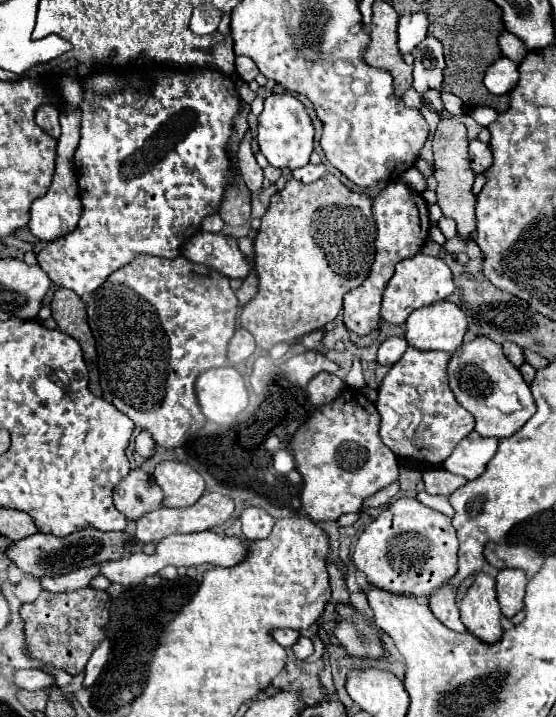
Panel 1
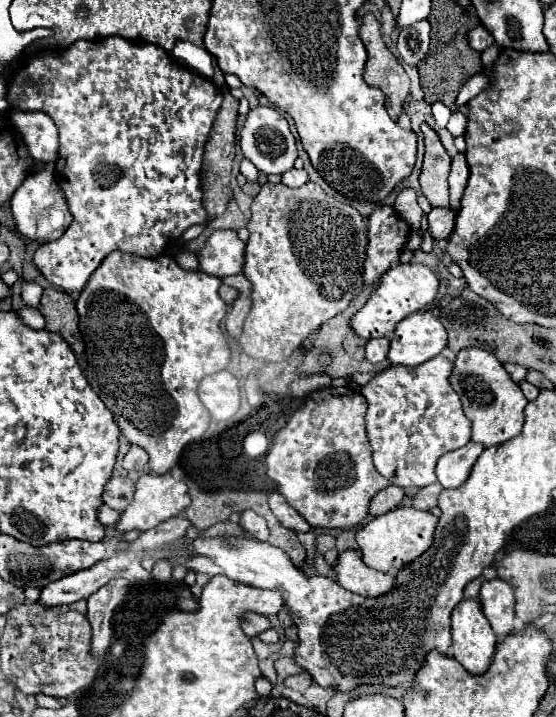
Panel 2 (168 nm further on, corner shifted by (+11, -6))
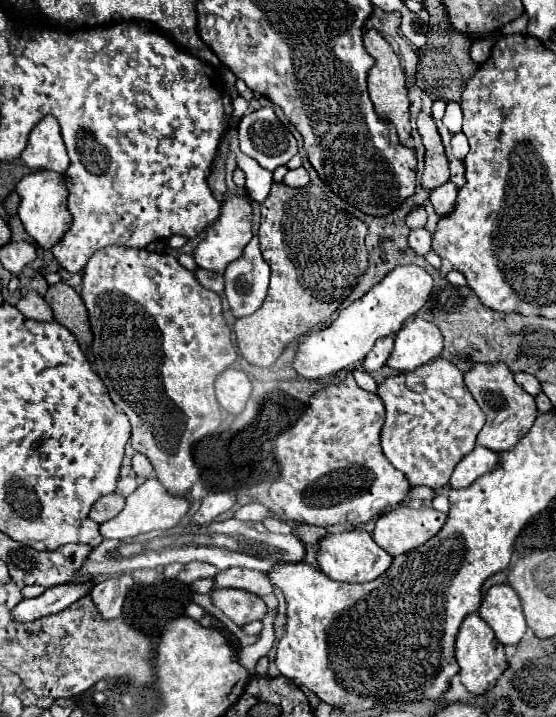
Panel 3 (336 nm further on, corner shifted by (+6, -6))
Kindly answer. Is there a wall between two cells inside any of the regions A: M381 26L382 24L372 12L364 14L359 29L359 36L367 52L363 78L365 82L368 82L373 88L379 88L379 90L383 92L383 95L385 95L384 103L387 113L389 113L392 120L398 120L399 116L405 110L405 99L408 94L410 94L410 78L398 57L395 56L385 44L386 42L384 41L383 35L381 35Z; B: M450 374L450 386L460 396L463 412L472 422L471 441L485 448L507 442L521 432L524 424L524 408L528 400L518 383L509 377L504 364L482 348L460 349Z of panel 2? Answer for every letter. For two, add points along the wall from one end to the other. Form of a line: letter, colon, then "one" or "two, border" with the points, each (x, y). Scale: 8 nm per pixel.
A: one
B: one

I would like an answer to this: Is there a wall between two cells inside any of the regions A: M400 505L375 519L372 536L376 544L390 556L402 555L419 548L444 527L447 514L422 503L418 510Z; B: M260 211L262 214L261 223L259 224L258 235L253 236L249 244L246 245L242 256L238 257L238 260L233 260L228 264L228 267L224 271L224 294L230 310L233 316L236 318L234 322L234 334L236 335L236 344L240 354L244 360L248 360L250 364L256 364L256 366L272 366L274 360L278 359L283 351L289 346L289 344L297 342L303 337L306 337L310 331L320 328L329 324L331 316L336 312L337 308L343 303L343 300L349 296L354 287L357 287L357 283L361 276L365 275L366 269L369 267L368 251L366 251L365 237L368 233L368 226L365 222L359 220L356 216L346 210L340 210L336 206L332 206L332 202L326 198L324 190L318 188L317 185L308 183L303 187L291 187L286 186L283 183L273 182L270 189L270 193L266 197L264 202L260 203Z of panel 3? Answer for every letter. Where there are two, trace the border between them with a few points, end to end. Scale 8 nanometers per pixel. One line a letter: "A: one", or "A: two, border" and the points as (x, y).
A: one
B: two, border (257, 236), (261, 256), (270, 268), (267, 291), (262, 303), (255, 311), (236, 319)

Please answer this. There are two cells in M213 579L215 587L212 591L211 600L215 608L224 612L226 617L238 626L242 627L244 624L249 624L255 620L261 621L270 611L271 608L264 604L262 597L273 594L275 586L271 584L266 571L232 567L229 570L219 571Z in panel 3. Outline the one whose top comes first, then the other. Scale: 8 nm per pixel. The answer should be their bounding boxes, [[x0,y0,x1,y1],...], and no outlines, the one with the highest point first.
[[213,567,275,597],[211,587,271,627]]

